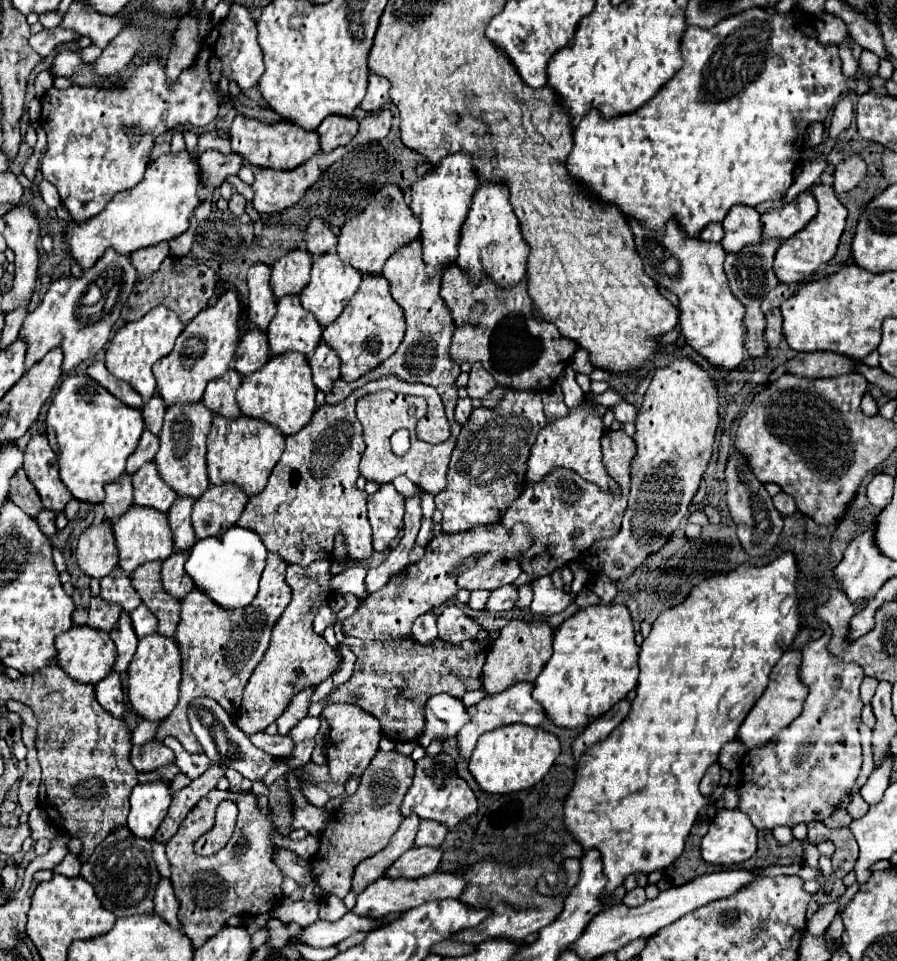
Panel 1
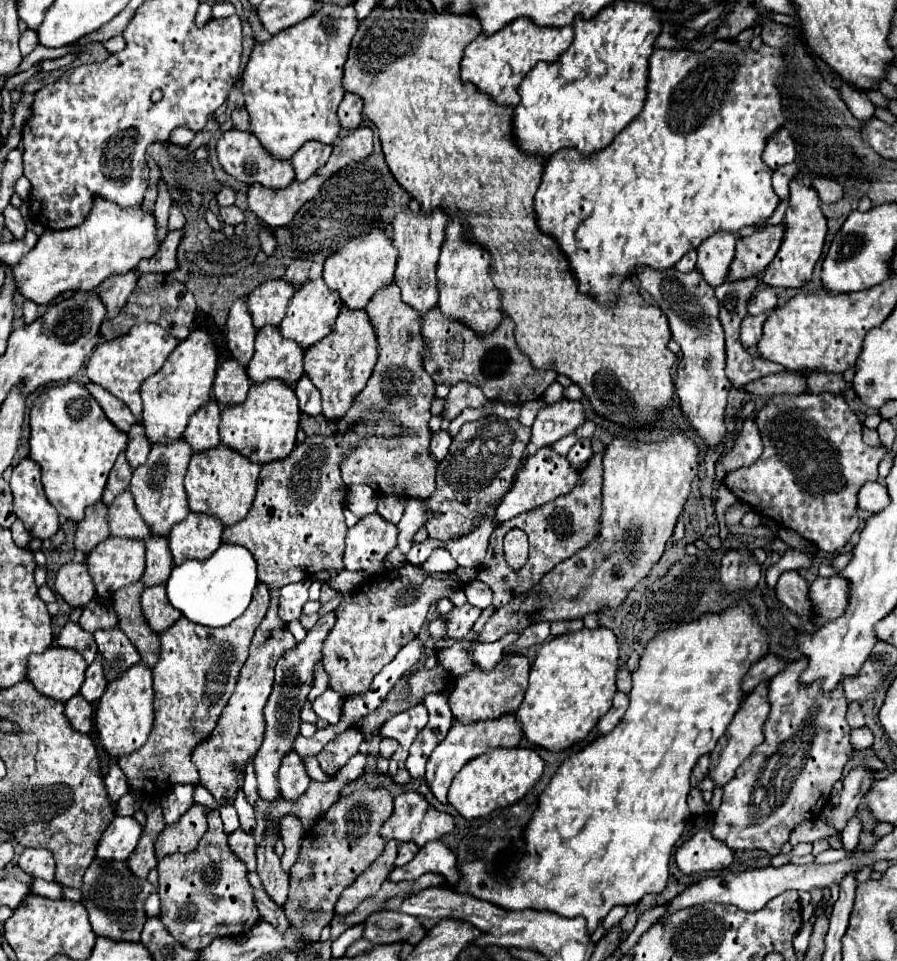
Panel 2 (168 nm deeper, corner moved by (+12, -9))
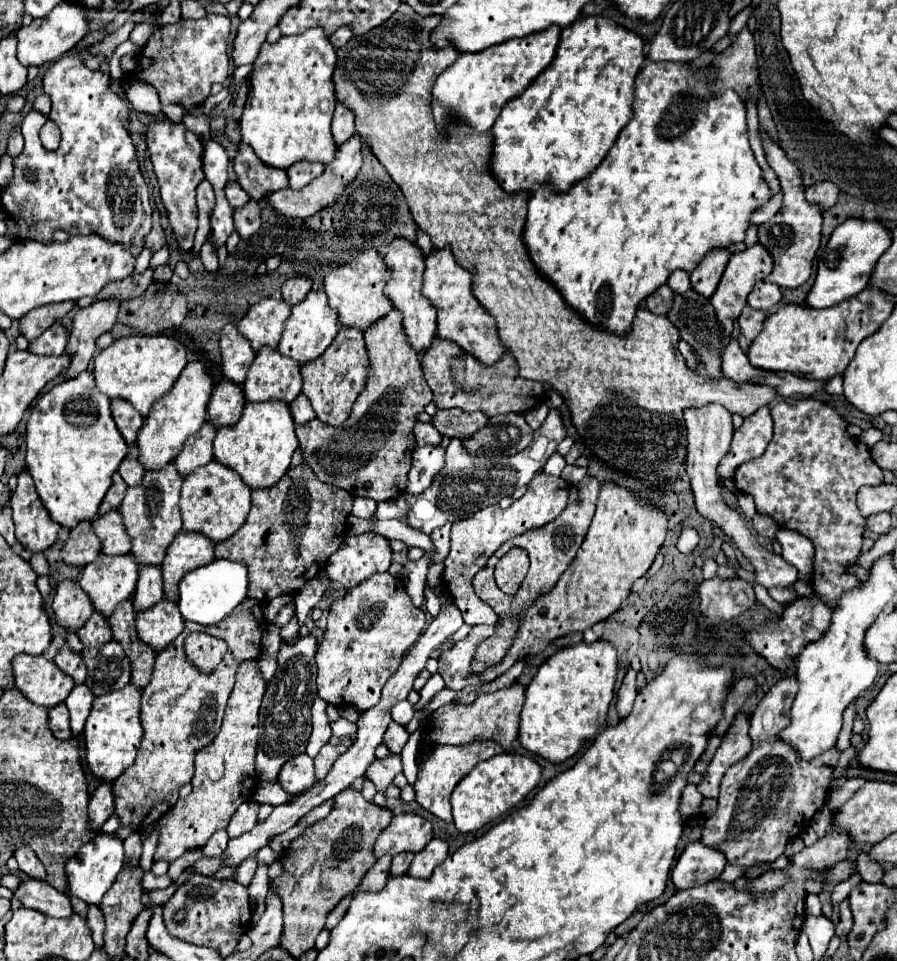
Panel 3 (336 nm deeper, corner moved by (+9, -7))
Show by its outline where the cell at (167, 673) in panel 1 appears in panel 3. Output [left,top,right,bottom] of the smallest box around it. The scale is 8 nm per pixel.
[85,684,141,782]

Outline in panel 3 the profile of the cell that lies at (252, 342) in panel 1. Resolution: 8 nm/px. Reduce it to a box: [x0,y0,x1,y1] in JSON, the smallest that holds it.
[209,380,245,426]

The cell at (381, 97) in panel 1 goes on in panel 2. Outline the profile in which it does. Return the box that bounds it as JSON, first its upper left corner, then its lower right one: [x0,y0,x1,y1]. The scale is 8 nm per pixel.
[338,92,364,130]

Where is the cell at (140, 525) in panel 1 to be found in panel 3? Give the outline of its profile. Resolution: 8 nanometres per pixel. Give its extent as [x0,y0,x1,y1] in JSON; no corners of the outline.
[81,552,139,616]

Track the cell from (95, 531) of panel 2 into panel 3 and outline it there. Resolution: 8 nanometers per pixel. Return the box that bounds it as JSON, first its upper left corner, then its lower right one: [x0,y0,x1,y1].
[61,522,99,566]

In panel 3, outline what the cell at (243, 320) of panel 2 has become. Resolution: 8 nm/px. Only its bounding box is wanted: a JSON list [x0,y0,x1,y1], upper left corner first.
[221,322,255,384]

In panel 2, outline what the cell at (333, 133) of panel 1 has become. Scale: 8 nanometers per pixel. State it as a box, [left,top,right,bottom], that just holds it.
[290,142,332,182]

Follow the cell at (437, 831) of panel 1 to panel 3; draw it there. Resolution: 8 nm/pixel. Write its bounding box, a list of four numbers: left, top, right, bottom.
[391,852,413,876]

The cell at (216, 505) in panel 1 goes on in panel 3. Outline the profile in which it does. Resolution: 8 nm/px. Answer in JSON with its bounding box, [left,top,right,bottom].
[161,532,215,600]

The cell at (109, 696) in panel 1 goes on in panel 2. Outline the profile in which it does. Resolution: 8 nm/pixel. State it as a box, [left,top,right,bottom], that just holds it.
[64,694,94,734]

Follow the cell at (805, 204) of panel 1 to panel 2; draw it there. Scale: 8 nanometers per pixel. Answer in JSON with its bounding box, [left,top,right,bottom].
[728,226,784,282]

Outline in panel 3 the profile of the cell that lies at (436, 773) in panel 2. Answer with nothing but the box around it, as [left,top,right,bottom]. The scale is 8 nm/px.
[415,740,505,822]

